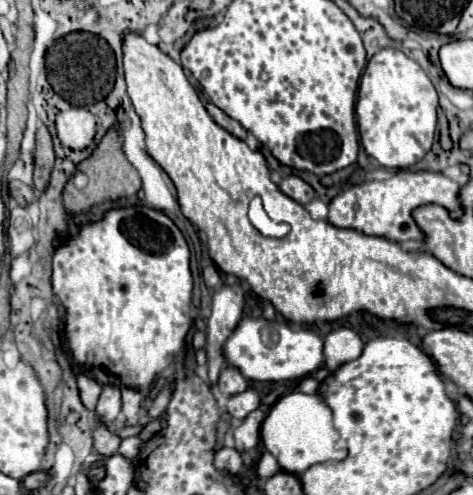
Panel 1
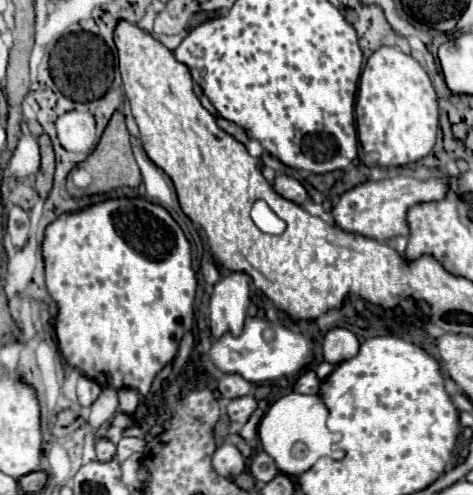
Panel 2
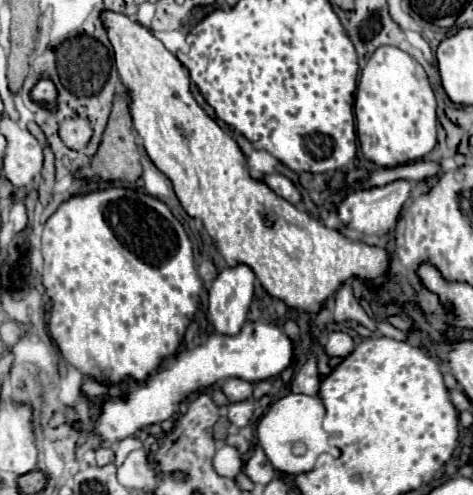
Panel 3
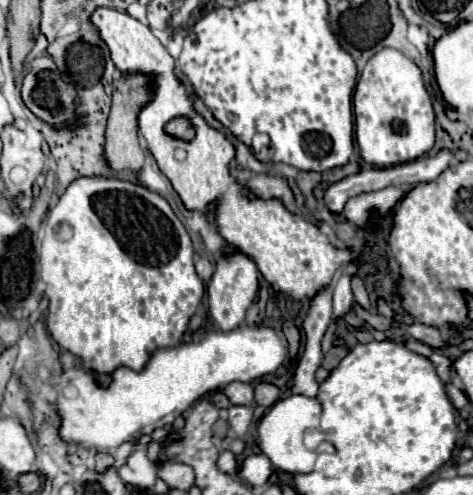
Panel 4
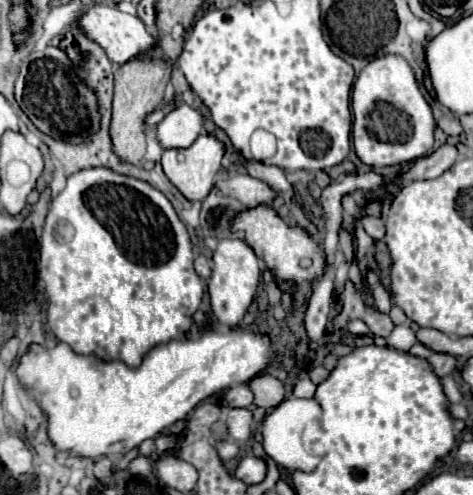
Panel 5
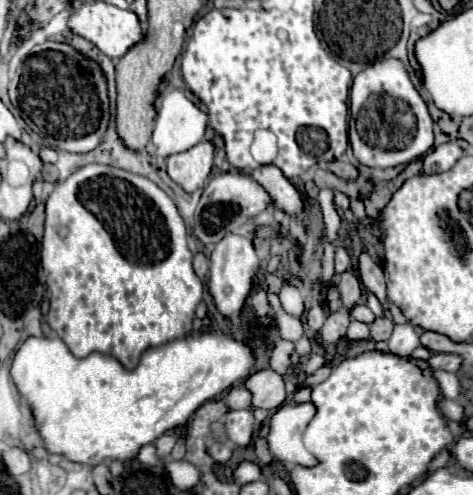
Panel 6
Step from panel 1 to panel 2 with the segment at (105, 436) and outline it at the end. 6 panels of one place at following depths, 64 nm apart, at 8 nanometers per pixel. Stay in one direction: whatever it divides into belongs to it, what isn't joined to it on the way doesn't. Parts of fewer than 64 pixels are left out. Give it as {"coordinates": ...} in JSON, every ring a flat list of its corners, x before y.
{"coordinates":[[100,438,96,442,96,458,98,460,112,460,116,454,116,444,108,438]]}

